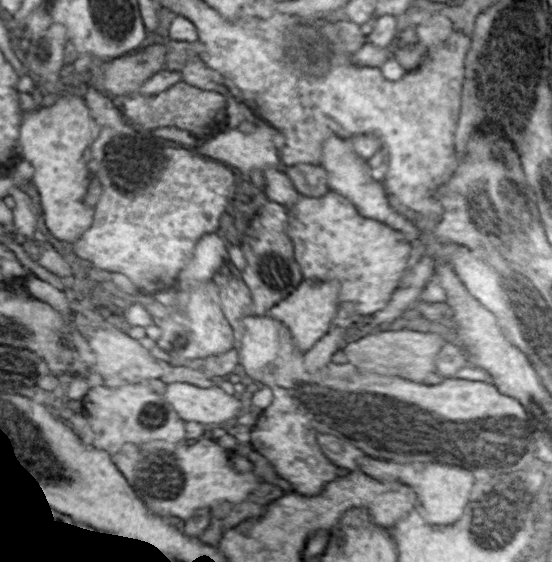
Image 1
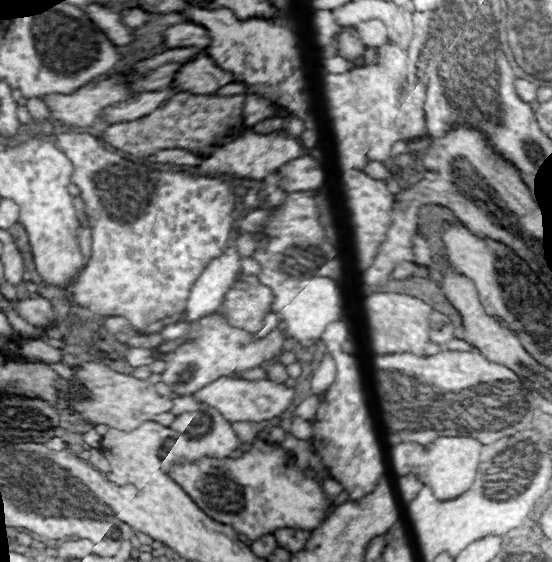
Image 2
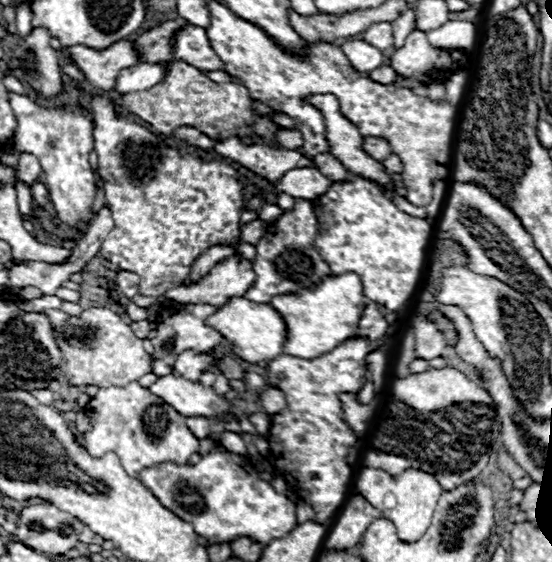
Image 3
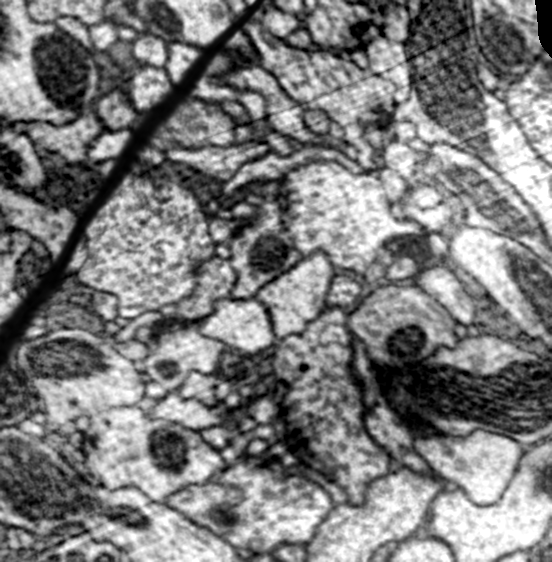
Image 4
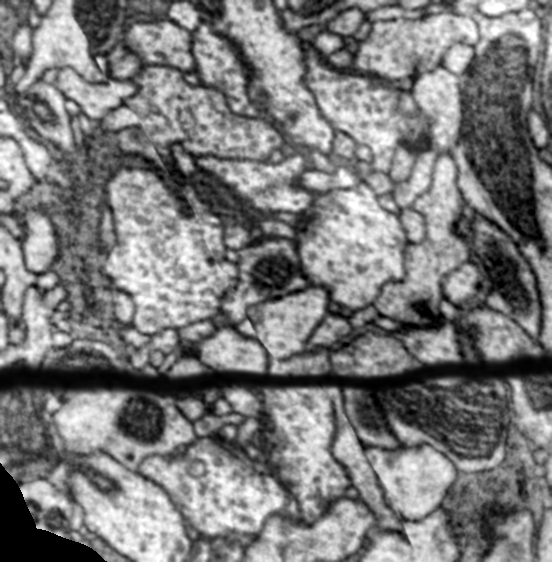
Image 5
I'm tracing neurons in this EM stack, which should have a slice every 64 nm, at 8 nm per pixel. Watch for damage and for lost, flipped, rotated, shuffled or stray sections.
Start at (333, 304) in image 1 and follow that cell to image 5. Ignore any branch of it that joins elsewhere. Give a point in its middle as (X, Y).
(281, 329)

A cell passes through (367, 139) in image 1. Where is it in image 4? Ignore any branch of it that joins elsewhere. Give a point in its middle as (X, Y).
(317, 122)

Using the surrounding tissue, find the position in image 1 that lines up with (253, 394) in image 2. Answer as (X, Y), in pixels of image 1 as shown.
(203, 400)

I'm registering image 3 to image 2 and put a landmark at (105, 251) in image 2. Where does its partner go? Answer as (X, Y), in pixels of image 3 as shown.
(124, 216)

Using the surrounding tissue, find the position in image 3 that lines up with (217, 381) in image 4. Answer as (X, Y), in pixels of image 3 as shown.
(204, 369)

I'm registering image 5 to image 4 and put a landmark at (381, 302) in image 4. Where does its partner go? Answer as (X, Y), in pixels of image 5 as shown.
(370, 346)

